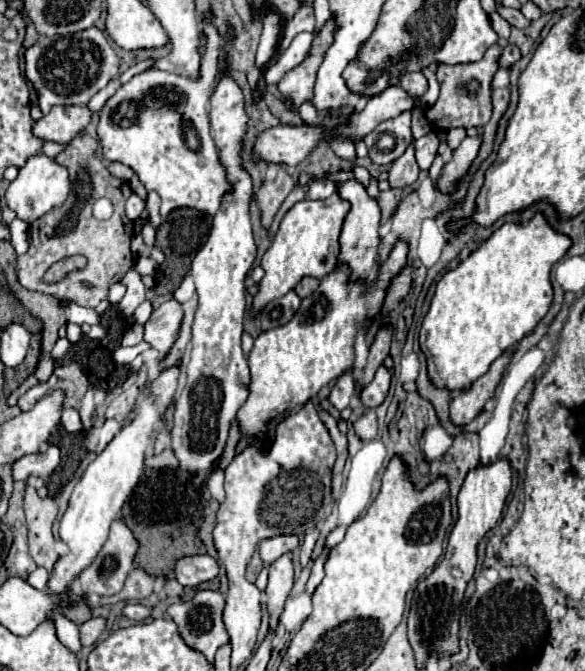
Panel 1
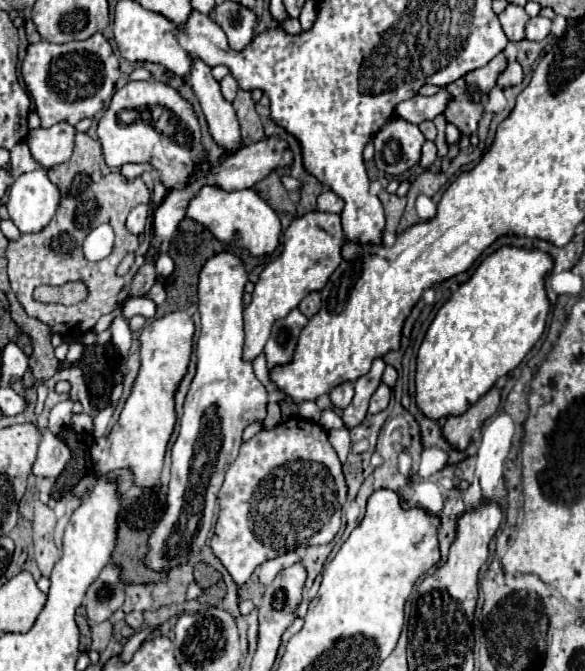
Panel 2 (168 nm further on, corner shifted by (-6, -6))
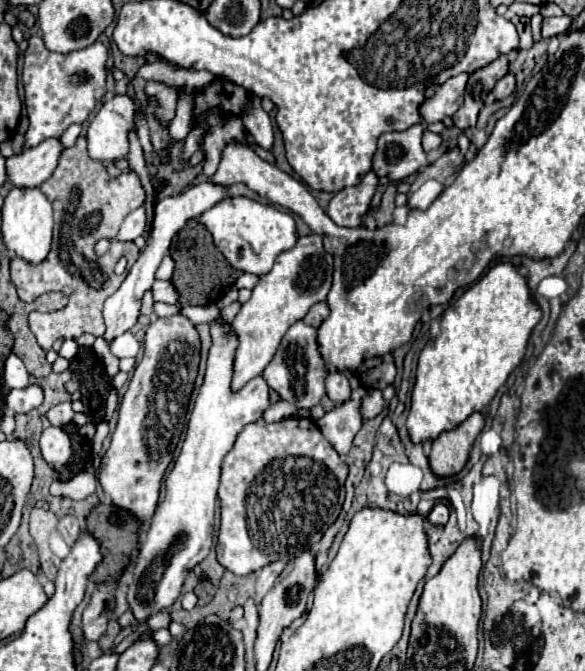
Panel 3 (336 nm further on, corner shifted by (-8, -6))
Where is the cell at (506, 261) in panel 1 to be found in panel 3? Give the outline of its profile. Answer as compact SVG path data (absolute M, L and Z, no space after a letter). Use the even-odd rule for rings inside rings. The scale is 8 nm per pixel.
M510 263L494 265L480 281L476 281L460 299L456 299L450 309L444 311L440 319L440 333L432 339L430 347L424 347L416 367L416 383L412 389L410 415L406 421L408 435L412 443L434 441L440 433L456 429L472 413L484 411L492 401L496 391L506 383L508 375L518 367L526 353L526 345L532 329L540 321L542 313L538 305L530 299L526 277Z

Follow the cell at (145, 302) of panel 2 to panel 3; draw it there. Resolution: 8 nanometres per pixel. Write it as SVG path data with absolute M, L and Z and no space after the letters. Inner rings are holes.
M154 303L154 315L156 317L170 317L180 313L180 305L168 305L168 303Z

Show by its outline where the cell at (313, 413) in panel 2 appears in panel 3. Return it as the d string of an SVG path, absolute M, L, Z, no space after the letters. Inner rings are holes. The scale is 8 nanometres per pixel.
M304 321L294 323L288 333L284 335L274 359L270 365L264 369L264 379L268 385L288 403L296 405L298 409L310 409L320 403L322 395L326 393L324 389L324 377L326 377L326 365L324 359L318 351L318 337L316 329L306 325Z

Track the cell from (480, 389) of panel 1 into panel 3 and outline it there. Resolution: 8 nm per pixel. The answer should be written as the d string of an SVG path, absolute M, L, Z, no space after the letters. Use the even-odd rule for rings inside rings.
M470 415L458 429L442 433L436 441L432 441L432 449L428 453L428 463L434 475L452 477L462 471L468 461L474 439L480 435L484 427L484 415Z

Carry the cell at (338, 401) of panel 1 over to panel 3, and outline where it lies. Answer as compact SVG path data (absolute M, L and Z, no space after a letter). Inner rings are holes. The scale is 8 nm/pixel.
M330 371L326 375L326 393L334 403L344 403L350 399L350 383L346 379L344 373L338 371Z

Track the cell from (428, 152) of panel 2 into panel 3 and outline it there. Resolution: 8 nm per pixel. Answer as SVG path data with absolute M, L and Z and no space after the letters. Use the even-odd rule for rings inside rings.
M424 131L424 137L422 137L422 147L424 151L432 151L432 149L438 149L442 143L442 137L438 133L432 133L432 131Z

